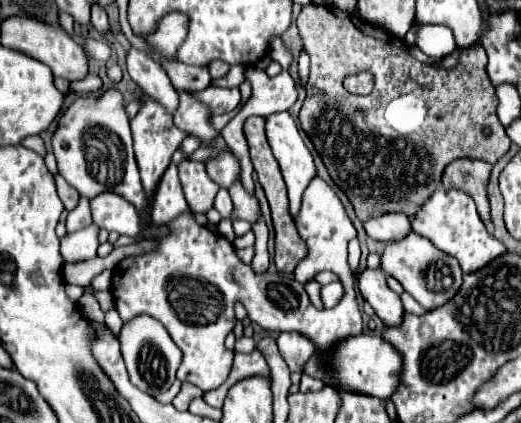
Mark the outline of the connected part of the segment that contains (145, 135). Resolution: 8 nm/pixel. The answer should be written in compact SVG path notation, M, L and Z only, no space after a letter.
M144 96L146 102L140 108L140 112L130 120L130 128L132 128L132 136L134 136L134 152L136 152L136 162L140 168L140 176L142 176L142 186L148 198L148 214L140 216L140 226L148 226L150 224L150 210L152 210L152 200L154 200L154 192L158 188L158 182L162 178L162 174L166 172L170 160L172 160L172 152L180 146L180 142L188 136L188 134L180 128L174 126L172 118L166 116L164 108L160 108L160 104L156 104L156 100Z

